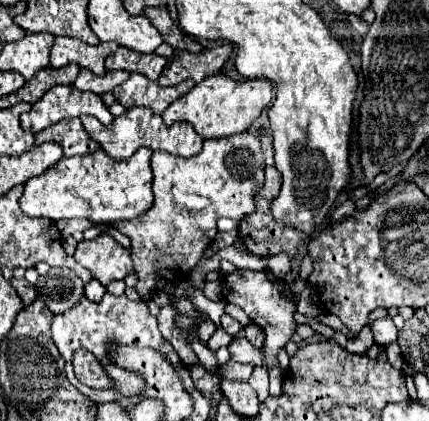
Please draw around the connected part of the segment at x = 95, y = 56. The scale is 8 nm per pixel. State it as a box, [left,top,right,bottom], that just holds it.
[50,37,118,75]

